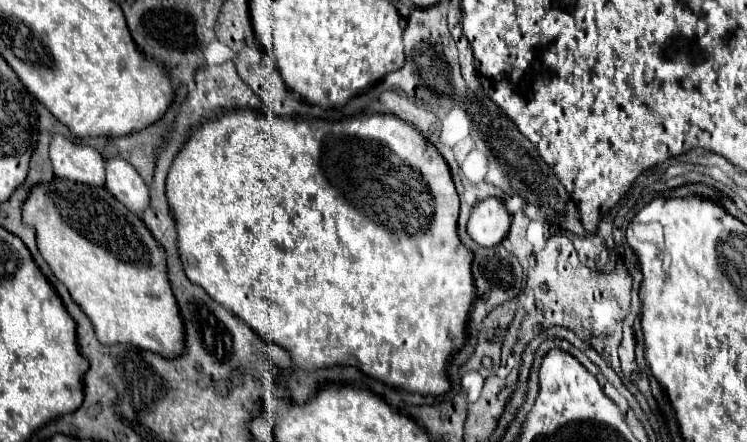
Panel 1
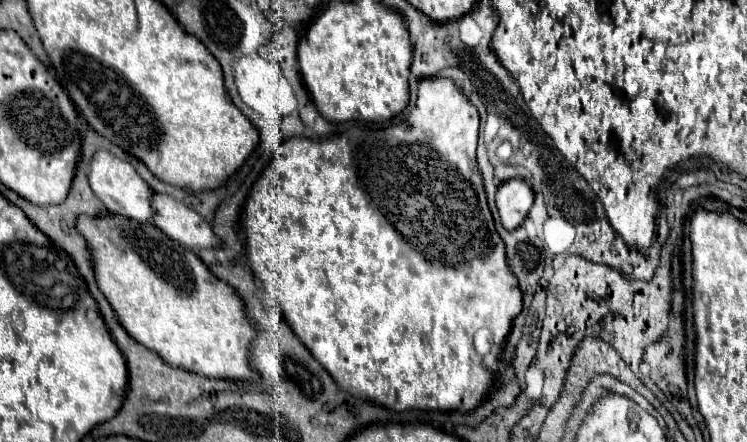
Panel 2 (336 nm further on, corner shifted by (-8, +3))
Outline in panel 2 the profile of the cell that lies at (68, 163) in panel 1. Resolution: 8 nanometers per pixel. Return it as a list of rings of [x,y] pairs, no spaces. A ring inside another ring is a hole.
[[[97,150],[91,158],[91,168],[89,168],[89,186],[95,192],[95,196],[103,202],[103,206],[109,212],[117,212],[121,216],[133,218],[133,220],[141,220],[141,222],[149,222],[153,216],[151,204],[149,204],[149,196],[151,196],[151,188],[149,184],[145,184],[145,180],[141,180],[141,176],[137,174],[137,170],[127,164],[125,160],[121,160],[119,156],[107,152],[107,150]]]

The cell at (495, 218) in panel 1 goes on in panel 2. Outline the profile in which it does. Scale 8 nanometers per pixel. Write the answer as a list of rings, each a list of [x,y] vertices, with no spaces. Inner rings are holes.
[[[507,180],[497,190],[497,210],[505,230],[515,230],[527,218],[533,204],[533,190],[525,180]]]

